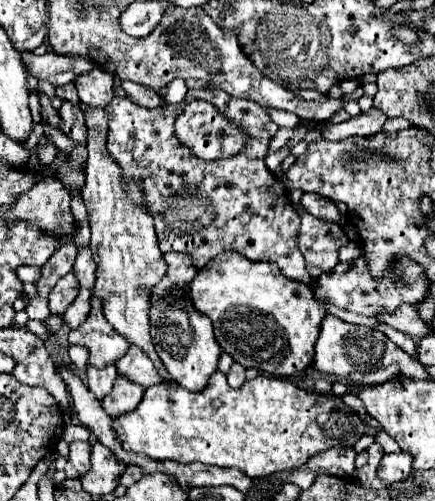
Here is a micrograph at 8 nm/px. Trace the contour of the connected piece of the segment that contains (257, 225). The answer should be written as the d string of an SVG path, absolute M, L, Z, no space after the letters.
M223 92L223 104L231 104L231 122L243 126L247 134L251 134L251 142L235 158L219 158L219 160L199 160L193 154L189 154L187 148L173 136L173 124L175 118L179 116L179 106L161 106L147 110L143 106L137 106L129 98L119 98L113 96L113 100L105 106L105 114L109 120L109 132L107 132L107 150L109 154L117 160L117 164L123 168L123 178L125 180L137 180L143 184L143 192L147 198L147 206L151 216L155 218L155 230L159 238L159 248L163 252L187 252L193 258L195 268L203 268L211 258L215 258L221 252L239 252L249 260L267 260L275 262L279 270L291 278L309 284L309 274L305 270L303 254L297 248L297 234L299 234L299 224L301 218L295 214L293 204L283 190L281 182L273 178L269 168L265 166L265 154L269 146L269 138L279 130L275 122L267 116L265 108L251 100L241 100L241 98L231 98L229 94Z

